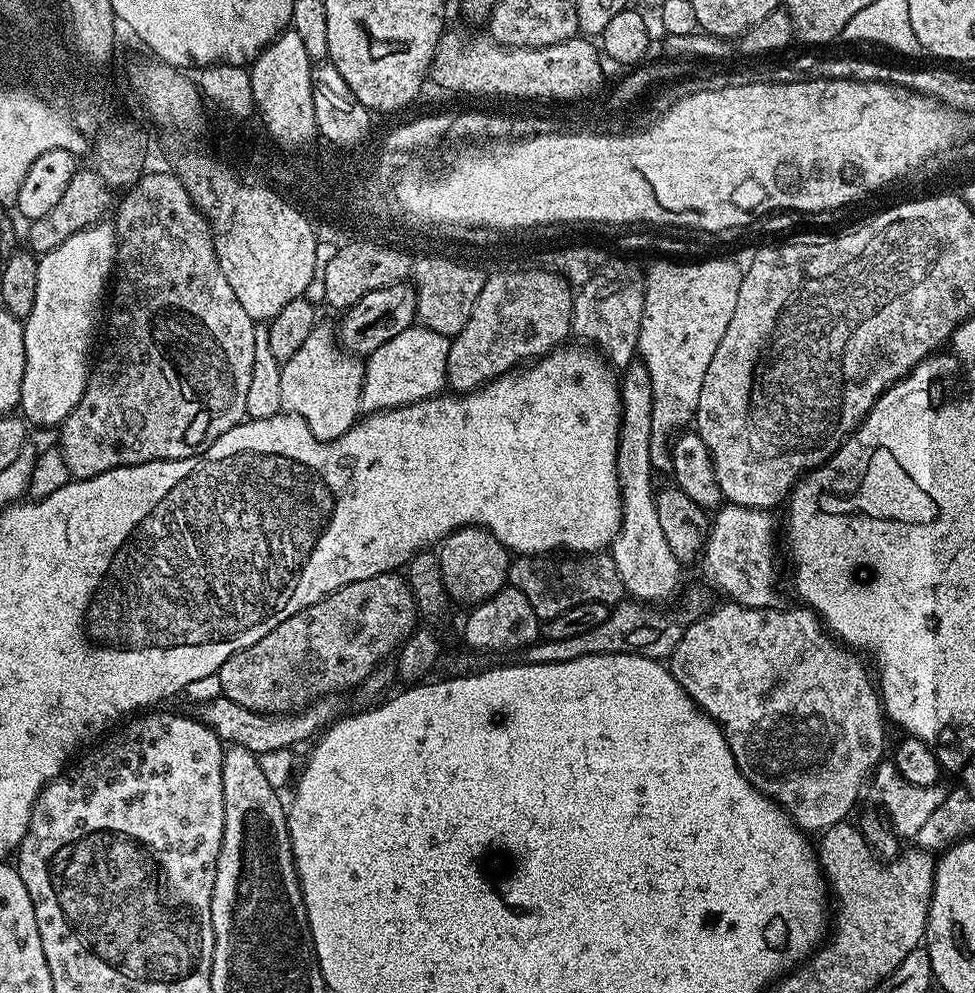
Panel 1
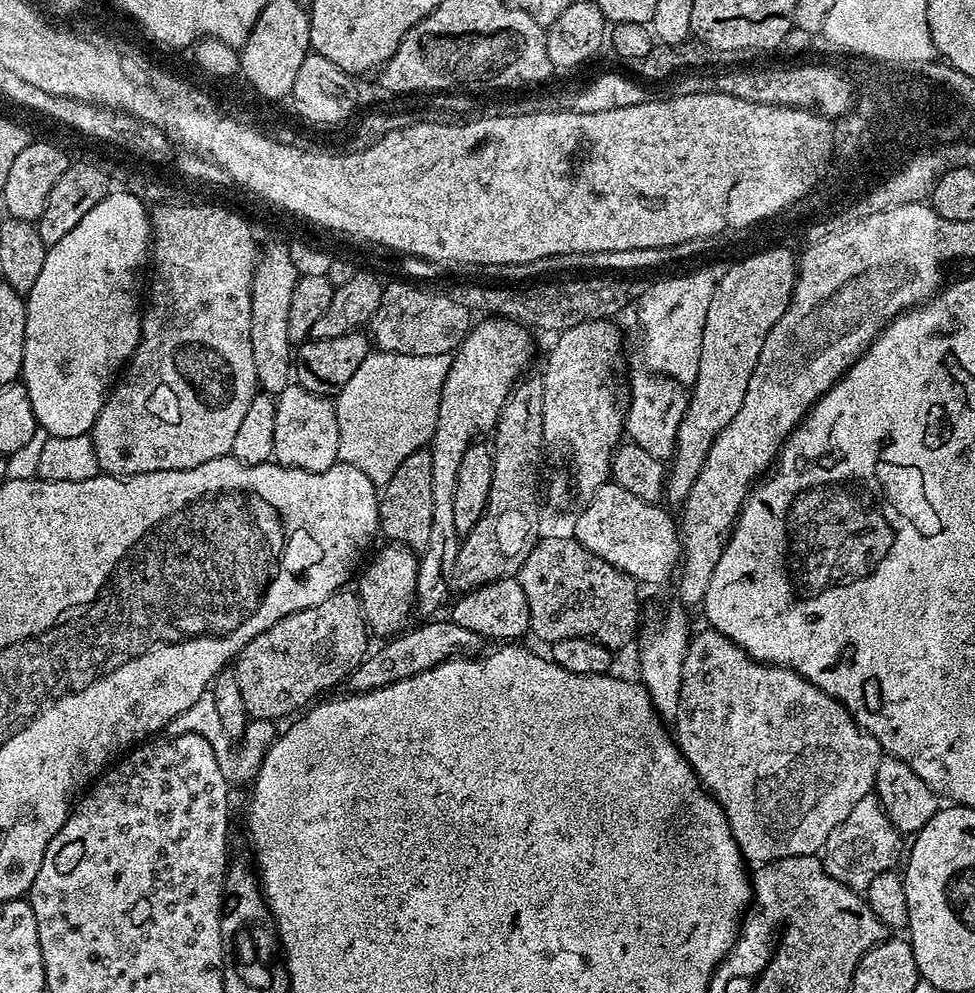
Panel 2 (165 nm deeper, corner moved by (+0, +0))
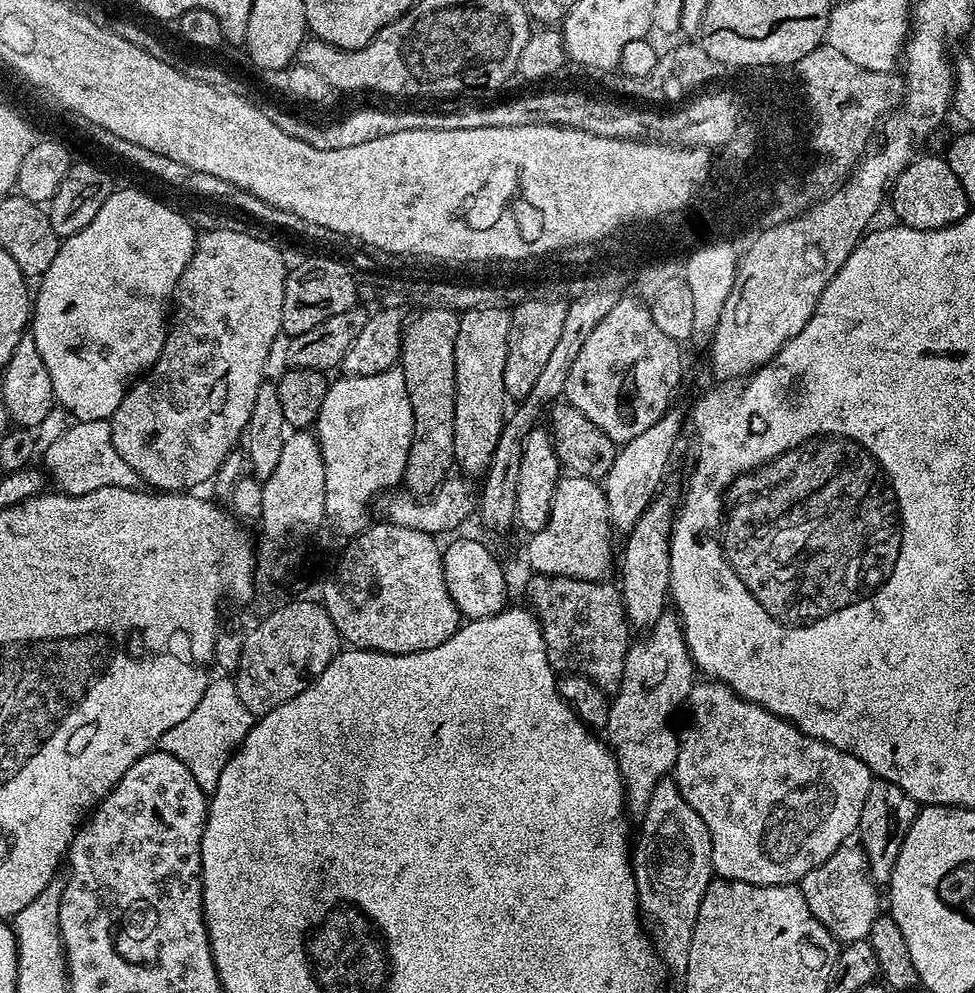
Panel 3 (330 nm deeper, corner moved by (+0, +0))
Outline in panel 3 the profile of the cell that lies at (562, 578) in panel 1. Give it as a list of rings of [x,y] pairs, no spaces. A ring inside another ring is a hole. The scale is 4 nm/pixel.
[[[539,574],[531,578],[527,603],[540,621],[546,654],[553,672],[582,674],[593,680],[602,691],[616,693],[622,682],[626,654],[630,647],[630,625],[624,609],[624,593],[612,582]]]

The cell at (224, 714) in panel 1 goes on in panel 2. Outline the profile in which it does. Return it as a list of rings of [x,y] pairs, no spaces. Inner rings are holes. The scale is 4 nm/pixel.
[[[432,618],[420,622],[417,628],[409,627],[399,634],[385,639],[380,649],[369,651],[363,662],[350,673],[346,681],[353,693],[369,692],[394,682],[402,682],[406,678],[414,678],[414,674],[422,674],[434,666],[447,660],[457,658],[475,658],[485,651],[484,637],[474,634],[474,630],[466,630],[466,626],[458,626],[451,618]]]

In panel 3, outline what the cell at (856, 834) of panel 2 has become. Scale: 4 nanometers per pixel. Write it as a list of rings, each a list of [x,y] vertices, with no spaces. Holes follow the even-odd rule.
[[[847,847],[838,849],[833,856],[826,858],[826,862],[822,862],[820,868],[806,874],[798,882],[810,910],[840,942],[867,940],[870,926],[874,926],[876,917],[882,912],[882,896],[876,893],[878,885],[868,871],[868,861],[863,851],[856,850],[852,860],[848,857],[848,851]]]

